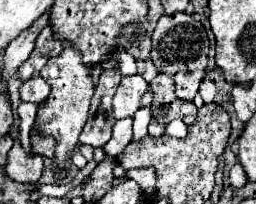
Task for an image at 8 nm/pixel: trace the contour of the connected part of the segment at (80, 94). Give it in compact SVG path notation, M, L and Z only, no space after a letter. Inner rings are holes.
M67 44L59 56L49 58L39 76L51 86L51 94L43 106L39 106L37 112L37 128L43 136L53 136L57 140L55 148L55 164L57 168L67 168L69 162L69 152L75 148L77 138L87 122L87 112L91 106L91 98L95 92L95 82L93 82L93 66L87 66L81 60L79 48Z

